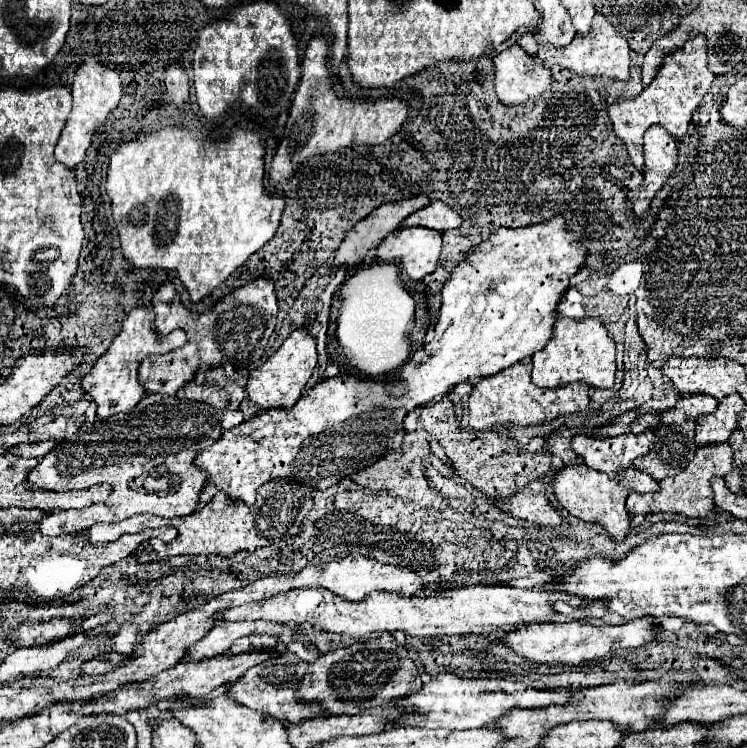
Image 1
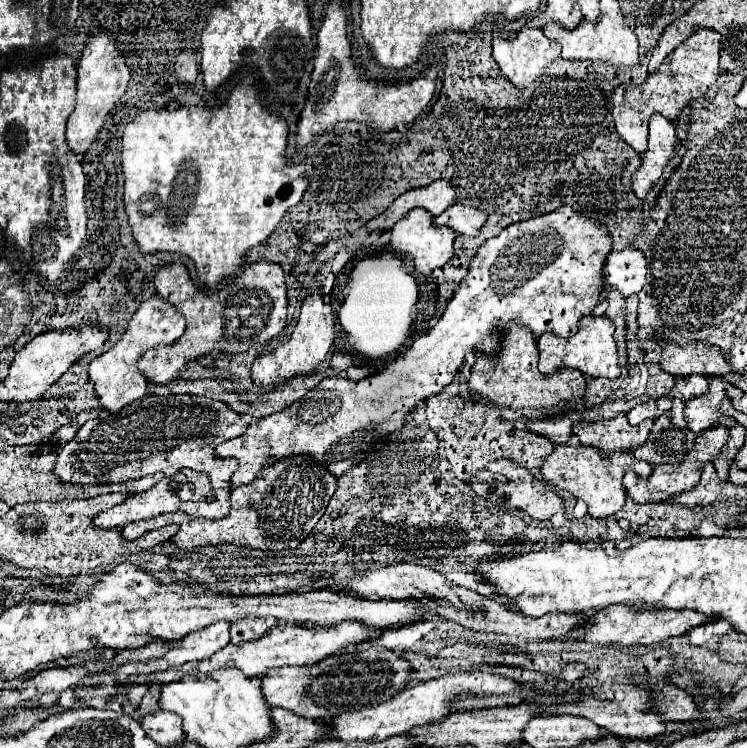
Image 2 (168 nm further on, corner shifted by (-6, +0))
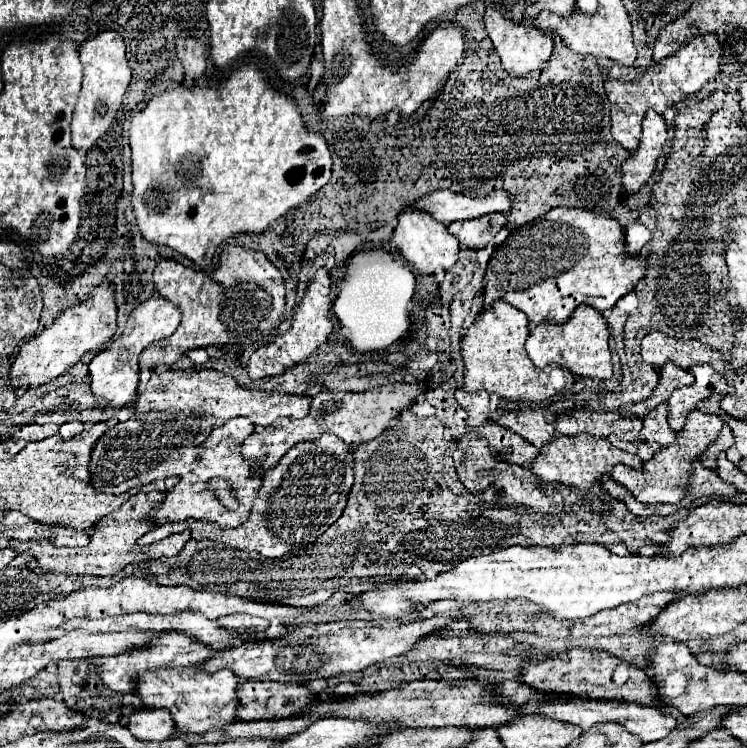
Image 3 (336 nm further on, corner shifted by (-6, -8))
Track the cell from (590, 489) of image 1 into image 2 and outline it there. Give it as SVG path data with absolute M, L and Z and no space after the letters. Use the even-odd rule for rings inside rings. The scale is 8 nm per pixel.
M560 444L554 448L552 456L544 460L542 466L542 476L548 484L554 484L558 490L566 490L574 498L580 498L588 506L588 514L592 518L604 518L620 512L624 508L624 486L622 486L622 476L632 470L640 478L648 478L652 474L652 468L646 462L636 460L630 452L620 452L608 460L602 458L598 448L592 446L570 446L570 444Z

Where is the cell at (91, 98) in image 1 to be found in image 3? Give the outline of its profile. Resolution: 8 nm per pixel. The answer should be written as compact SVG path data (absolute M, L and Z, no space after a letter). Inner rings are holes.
M106 30L86 40L84 46L80 46L79 57L84 66L84 82L72 116L72 144L74 148L86 152L112 126L124 92L132 80L132 72L128 72L130 66L126 58L124 38L116 30Z

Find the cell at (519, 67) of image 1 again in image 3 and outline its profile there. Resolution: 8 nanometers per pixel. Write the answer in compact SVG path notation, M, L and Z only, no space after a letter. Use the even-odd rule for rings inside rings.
M488 6L486 8L486 12L484 12L484 24L486 24L486 30L488 30L490 40L494 42L496 52L500 54L500 60L502 60L504 70L508 70L510 74L524 76L524 74L540 68L540 64L544 64L550 58L550 54L552 54L554 42L552 42L552 38L546 32L542 32L536 26L516 24L512 20L504 18L504 12L498 10L498 8L494 8L494 6Z

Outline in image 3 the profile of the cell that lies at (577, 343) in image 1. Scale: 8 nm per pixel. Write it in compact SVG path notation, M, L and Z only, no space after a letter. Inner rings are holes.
M580 304L564 324L544 322L532 326L526 340L526 352L530 360L536 364L536 368L544 368L546 364L558 364L576 376L608 380L612 378L608 340L610 340L610 330L602 314L588 304Z

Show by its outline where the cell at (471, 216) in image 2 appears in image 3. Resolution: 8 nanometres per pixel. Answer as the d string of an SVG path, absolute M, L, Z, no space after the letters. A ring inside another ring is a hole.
M492 214L484 216L480 220L464 220L448 226L448 232L454 234L464 246L480 250L486 248L490 242L494 242L496 234L506 226L504 214Z

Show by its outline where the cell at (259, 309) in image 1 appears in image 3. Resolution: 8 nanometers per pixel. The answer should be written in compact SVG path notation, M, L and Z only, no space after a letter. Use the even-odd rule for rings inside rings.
M226 246L219 259L219 267L213 270L213 280L206 272L186 268L172 258L162 260L154 268L154 284L158 294L170 298L182 310L182 322L172 336L150 344L140 354L140 366L172 366L192 348L260 342L284 320L284 280L278 268L262 252L242 246Z

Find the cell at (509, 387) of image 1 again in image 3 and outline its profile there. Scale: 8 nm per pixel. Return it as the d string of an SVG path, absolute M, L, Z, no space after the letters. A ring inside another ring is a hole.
M496 300L490 308L482 310L460 340L460 354L464 360L464 390L472 392L472 388L484 388L488 394L494 392L506 400L536 400L538 402L538 400L552 398L556 392L560 392L564 388L570 388L574 384L574 378L568 370L564 370L560 366L552 368L552 364L548 364L542 370L534 368L532 360L528 358L528 354L524 350L526 336L528 336L528 318L524 316L524 312L510 306L508 302Z

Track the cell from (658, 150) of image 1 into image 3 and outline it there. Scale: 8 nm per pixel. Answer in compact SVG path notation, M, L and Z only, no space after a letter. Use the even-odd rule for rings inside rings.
M652 108L646 112L642 120L642 136L636 152L622 164L622 182L624 188L632 194L638 192L642 184L652 176L656 158L662 154L662 146L666 142L666 122Z

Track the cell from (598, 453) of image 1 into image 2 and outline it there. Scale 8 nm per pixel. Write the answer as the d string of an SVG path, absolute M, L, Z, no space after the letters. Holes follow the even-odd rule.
M618 416L608 422L574 424L572 432L580 438L584 446L594 446L604 452L604 458L610 458L614 452L642 446L650 434L652 422L654 420L644 420L640 426L630 426L626 416Z

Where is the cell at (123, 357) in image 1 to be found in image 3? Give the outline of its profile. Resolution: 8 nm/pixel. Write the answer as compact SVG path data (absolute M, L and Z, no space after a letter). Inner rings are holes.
M150 296L148 300L140 302L128 316L124 332L112 340L96 358L90 362L90 380L92 380L92 392L98 398L106 398L110 406L126 406L136 396L138 388L138 356L140 352L156 342L168 338L180 324L180 308L174 306L170 300L162 296Z

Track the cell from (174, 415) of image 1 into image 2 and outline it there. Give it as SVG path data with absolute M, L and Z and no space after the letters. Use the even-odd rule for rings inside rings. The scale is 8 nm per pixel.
M148 394L146 398L128 404L128 408L118 414L108 414L104 418L88 420L76 434L74 440L66 442L58 450L58 460L54 474L62 482L78 484L102 484L106 480L124 482L126 478L142 478L148 474L164 472L164 480L152 486L146 492L140 492L132 498L126 498L122 504L108 508L92 518L92 524L98 528L122 528L128 522L154 518L158 514L182 510L190 516L202 516L218 520L228 514L228 492L230 476L236 470L236 460L220 460L214 454L216 444L222 444L230 438L240 436L246 430L246 422L230 410L224 402L192 396L192 394L168 394L156 396ZM182 468L192 468L196 472L206 472L212 486L214 500L210 502L182 502L178 498L180 484L184 482Z

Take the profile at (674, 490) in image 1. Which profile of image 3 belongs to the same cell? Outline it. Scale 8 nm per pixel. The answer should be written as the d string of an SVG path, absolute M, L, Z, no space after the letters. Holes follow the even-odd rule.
M696 408L688 414L684 428L680 432L676 432L676 440L670 446L660 448L648 462L644 462L642 470L634 470L634 468L616 464L612 470L612 478L616 482L620 482L622 486L626 486L634 494L634 498L640 502L672 504L684 496L684 484L688 482L692 462L704 452L704 448L712 442L712 438L716 436L716 432L720 432L722 426L724 426L724 422L716 414L704 414Z

